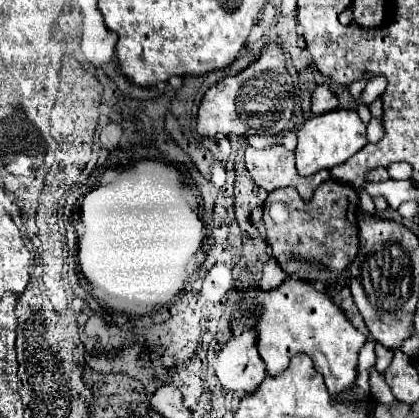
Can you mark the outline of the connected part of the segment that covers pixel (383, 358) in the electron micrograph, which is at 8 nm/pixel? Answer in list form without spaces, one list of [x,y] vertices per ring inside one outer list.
[[[375,345],[375,355],[377,355],[377,365],[375,365],[375,369],[379,371],[379,373],[383,373],[387,367],[389,367],[389,363],[391,363],[391,359],[393,359],[393,353],[389,351],[389,349],[385,349],[383,345]]]

